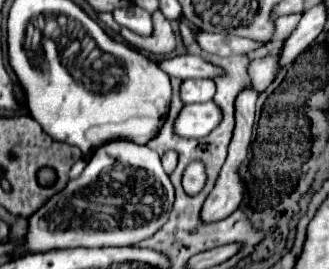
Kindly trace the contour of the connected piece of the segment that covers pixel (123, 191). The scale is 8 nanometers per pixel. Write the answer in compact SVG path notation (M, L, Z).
M110 141L108 145L102 145L102 149L94 151L78 179L72 179L60 193L56 193L28 219L26 241L20 243L18 249L22 249L22 253L44 253L66 247L136 245L162 229L162 225L170 219L172 205L174 187L170 177L162 169L158 153L148 149L146 145L136 145L132 141Z

